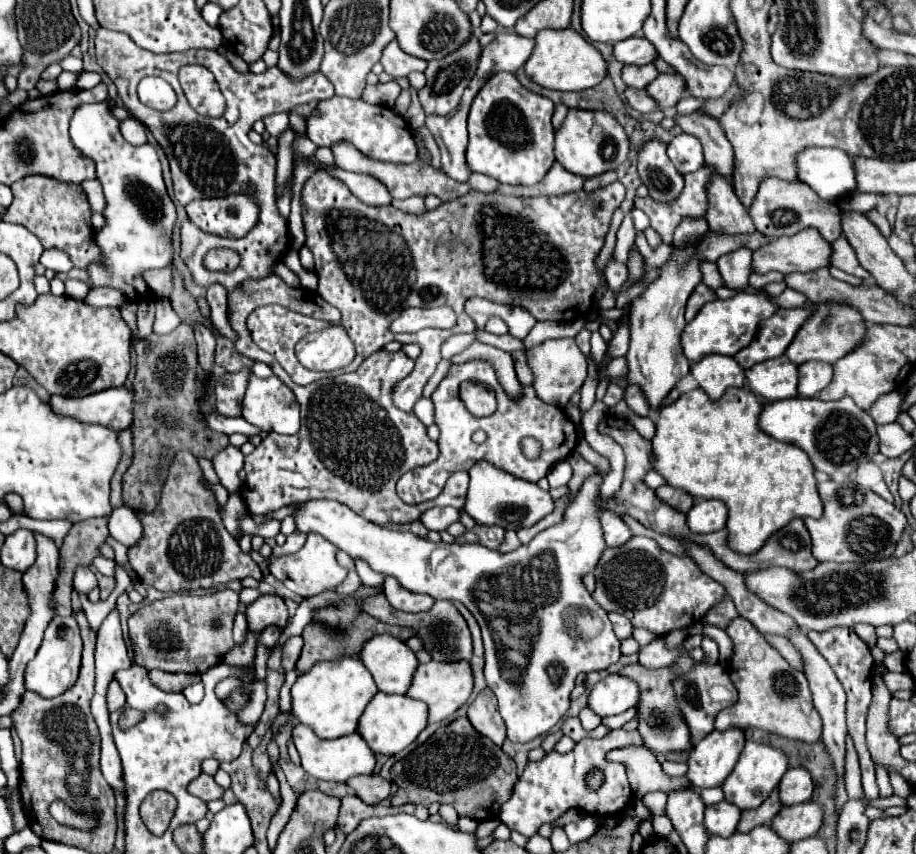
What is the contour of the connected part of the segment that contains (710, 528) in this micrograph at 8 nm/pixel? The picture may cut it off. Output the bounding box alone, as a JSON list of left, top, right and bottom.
[686,500,726,534]

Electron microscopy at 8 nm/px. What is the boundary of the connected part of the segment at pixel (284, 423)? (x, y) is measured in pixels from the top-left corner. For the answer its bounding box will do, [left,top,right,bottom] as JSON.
[242,374,300,434]

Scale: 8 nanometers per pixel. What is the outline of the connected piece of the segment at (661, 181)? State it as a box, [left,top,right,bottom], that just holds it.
[638,140,684,202]

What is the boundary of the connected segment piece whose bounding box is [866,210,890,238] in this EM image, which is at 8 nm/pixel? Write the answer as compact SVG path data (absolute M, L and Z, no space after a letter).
M870 210L866 216L870 218L870 222L872 222L874 226L880 228L880 232L882 232L886 238L890 236L890 226L888 226L888 220L886 220L884 214L880 214L880 212L876 212L876 210Z

